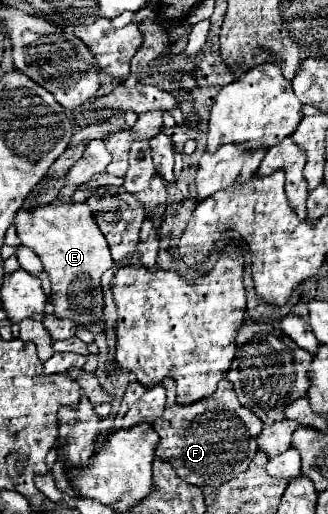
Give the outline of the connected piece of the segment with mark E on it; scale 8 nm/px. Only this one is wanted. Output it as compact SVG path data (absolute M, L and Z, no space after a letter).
M55 199L45 205L29 205L17 213L17 235L21 243L35 251L45 271L51 277L51 289L55 297L55 315L71 319L77 325L89 327L103 315L103 291L101 275L115 263L109 253L109 245L99 231L93 211L87 205L77 205L71 199Z

